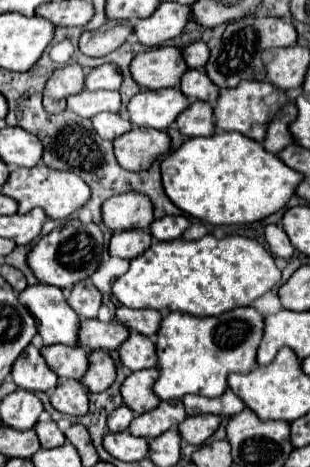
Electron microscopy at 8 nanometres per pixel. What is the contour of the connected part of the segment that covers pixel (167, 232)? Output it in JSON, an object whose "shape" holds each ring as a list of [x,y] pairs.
{"shape":[[[178,215],[178,217],[162,217],[162,219],[156,219],[152,223],[152,235],[158,239],[158,241],[172,241],[172,239],[178,239],[182,237],[182,233],[190,229],[190,219],[184,217],[184,215]]]}

